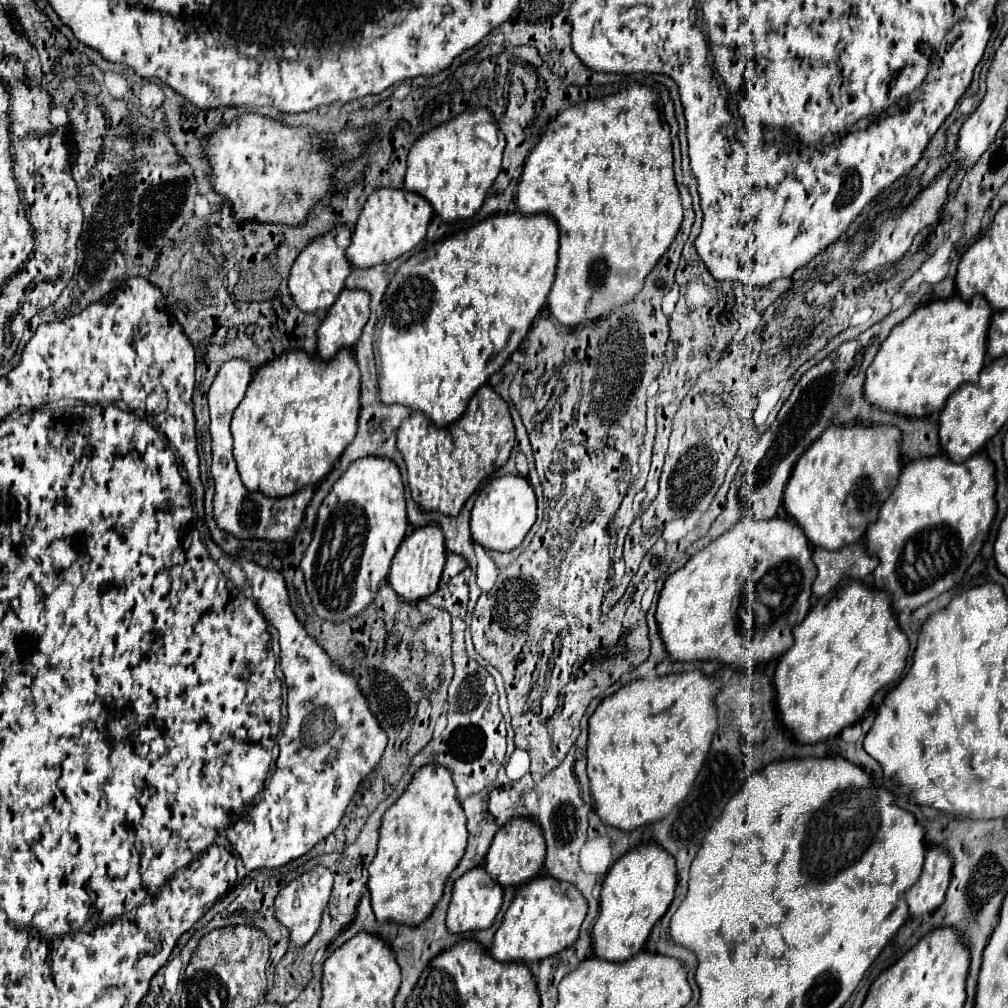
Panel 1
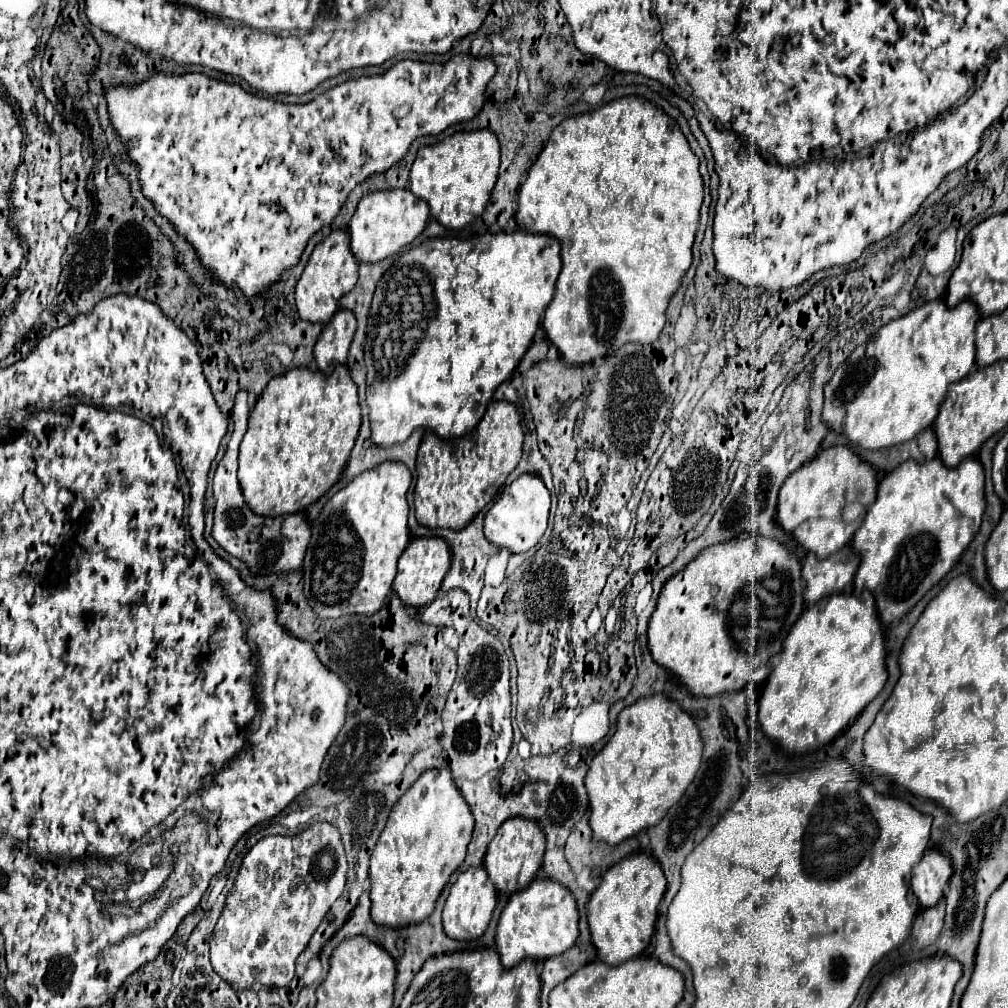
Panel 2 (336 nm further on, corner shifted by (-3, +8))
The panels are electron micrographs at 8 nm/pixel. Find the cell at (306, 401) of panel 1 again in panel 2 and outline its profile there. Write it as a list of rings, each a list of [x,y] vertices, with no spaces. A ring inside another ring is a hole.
[[[335,365],[329,377],[307,367],[297,367],[273,377],[249,415],[249,429],[239,449],[239,483],[247,505],[265,517],[305,513],[309,505],[337,483],[359,435],[359,427],[361,407],[357,403],[357,385],[347,365]]]

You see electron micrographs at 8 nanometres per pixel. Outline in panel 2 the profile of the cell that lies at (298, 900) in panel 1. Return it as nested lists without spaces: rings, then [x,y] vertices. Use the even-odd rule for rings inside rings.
[[[317,821],[297,835],[267,835],[259,839],[243,857],[237,879],[227,895],[223,913],[211,935],[211,965],[233,989],[253,985],[285,987],[295,977],[295,961],[311,941],[315,929],[343,893],[347,881],[347,855],[341,835],[333,823]]]

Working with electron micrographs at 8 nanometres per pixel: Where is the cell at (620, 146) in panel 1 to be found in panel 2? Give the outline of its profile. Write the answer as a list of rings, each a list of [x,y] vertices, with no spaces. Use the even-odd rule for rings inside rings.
[[[633,95],[623,97],[623,99],[615,99],[603,103],[599,108],[589,111],[589,113],[567,117],[553,129],[551,139],[547,141],[547,145],[539,153],[537,161],[531,165],[529,175],[527,175],[525,183],[521,185],[521,191],[517,197],[515,221],[517,221],[519,231],[543,233],[543,235],[551,235],[557,241],[561,241],[563,269],[561,269],[559,279],[557,279],[555,297],[545,311],[543,329],[545,329],[547,337],[551,339],[551,343],[559,349],[565,363],[585,365],[585,363],[593,363],[595,359],[603,359],[603,357],[619,351],[627,343],[651,345],[653,341],[657,341],[661,329],[665,327],[665,309],[669,305],[669,299],[679,289],[681,279],[693,261],[691,247],[693,247],[695,231],[699,225],[701,203],[703,203],[703,179],[699,173],[699,159],[691,151],[679,125],[671,117],[667,117],[661,109],[655,109],[647,99],[633,97]]]

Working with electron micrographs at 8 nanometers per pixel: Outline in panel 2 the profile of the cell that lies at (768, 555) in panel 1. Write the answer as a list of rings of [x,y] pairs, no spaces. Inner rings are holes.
[[[743,537],[713,545],[663,585],[647,629],[649,651],[655,663],[667,669],[695,697],[741,691],[749,683],[767,677],[769,657],[781,651],[783,639],[803,613],[803,589],[799,559],[773,539]]]

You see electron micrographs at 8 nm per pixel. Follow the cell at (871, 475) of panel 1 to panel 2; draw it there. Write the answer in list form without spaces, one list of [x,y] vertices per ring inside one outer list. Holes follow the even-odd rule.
[[[837,445],[825,449],[785,479],[779,493],[777,521],[803,549],[823,559],[851,543],[853,533],[865,519],[867,507],[875,501],[875,493],[877,479],[873,467],[847,447]],[[853,509],[857,509],[855,515],[851,515]]]

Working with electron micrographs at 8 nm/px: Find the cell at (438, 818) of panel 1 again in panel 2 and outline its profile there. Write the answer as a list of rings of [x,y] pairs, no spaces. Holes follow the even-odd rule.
[[[451,769],[425,771],[393,805],[371,853],[371,919],[387,927],[425,921],[453,871],[465,861],[473,833],[473,813],[455,787]]]

